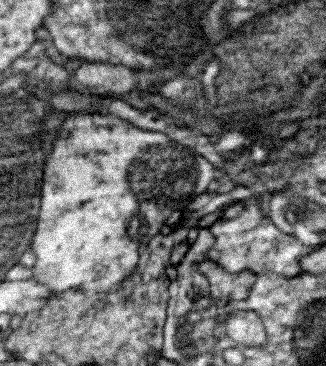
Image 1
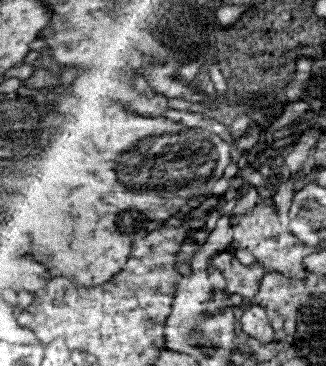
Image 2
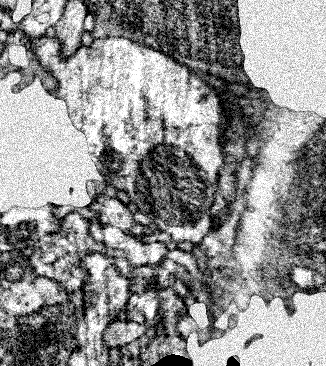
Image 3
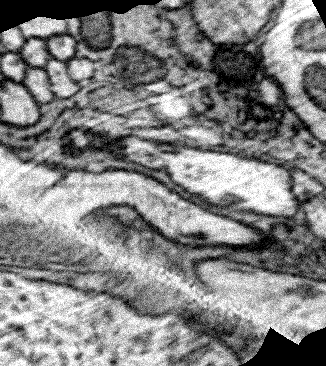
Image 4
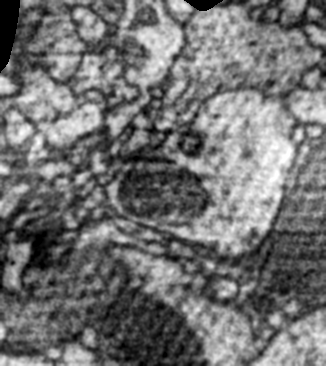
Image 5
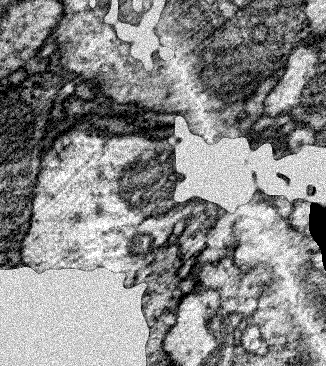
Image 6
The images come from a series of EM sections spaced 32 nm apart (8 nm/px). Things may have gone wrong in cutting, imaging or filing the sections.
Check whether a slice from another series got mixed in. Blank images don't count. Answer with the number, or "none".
4

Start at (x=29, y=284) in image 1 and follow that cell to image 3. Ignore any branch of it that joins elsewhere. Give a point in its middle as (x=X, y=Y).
(x=69, y=27)

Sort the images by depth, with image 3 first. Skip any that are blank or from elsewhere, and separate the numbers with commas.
3, 6, 5, 2, 1

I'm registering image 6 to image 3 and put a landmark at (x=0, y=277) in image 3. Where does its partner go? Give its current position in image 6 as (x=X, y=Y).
(x=256, y=352)

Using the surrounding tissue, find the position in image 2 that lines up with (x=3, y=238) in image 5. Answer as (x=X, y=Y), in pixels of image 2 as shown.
(x=310, y=104)

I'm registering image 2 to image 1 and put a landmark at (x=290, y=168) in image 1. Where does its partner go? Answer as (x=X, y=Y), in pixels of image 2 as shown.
(x=296, y=156)

